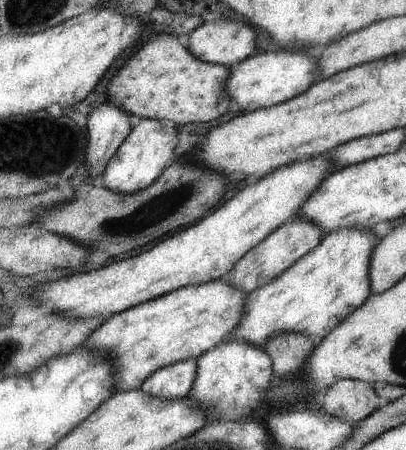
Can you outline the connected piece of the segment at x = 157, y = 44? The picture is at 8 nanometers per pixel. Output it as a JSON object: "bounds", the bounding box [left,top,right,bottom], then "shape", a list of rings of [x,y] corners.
{"bounds":[105,34,230,124],"shape":[[[155,34],[144,45],[136,48],[132,57],[124,58],[122,66],[111,77],[105,87],[106,102],[116,106],[128,115],[140,118],[168,121],[175,124],[212,121],[226,111],[230,101],[225,90],[225,81],[230,68],[196,59],[176,40],[174,34]]]}

